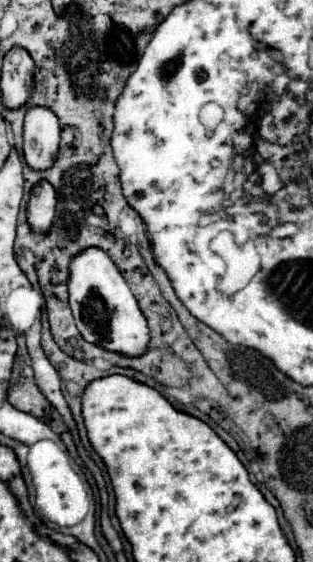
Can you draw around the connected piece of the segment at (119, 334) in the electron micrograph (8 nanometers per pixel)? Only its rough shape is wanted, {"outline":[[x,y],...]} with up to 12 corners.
{"outline":[[97,247],[73,257],[69,305],[89,343],[147,353],[147,319]]}

